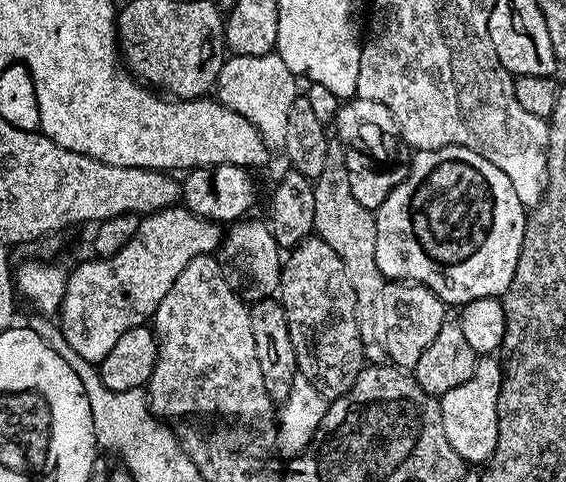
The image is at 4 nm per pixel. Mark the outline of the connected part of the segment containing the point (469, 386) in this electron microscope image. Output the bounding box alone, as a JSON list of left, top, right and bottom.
[440,356,502,464]

